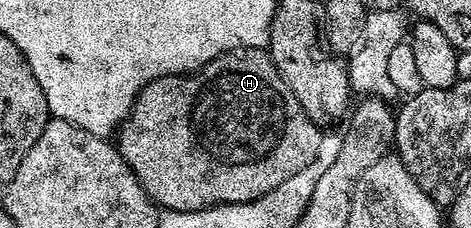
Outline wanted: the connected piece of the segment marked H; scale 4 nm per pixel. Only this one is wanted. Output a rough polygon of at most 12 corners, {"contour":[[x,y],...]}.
{"contour":[[268,49],[144,86],[115,145],[161,210],[321,158]]}

